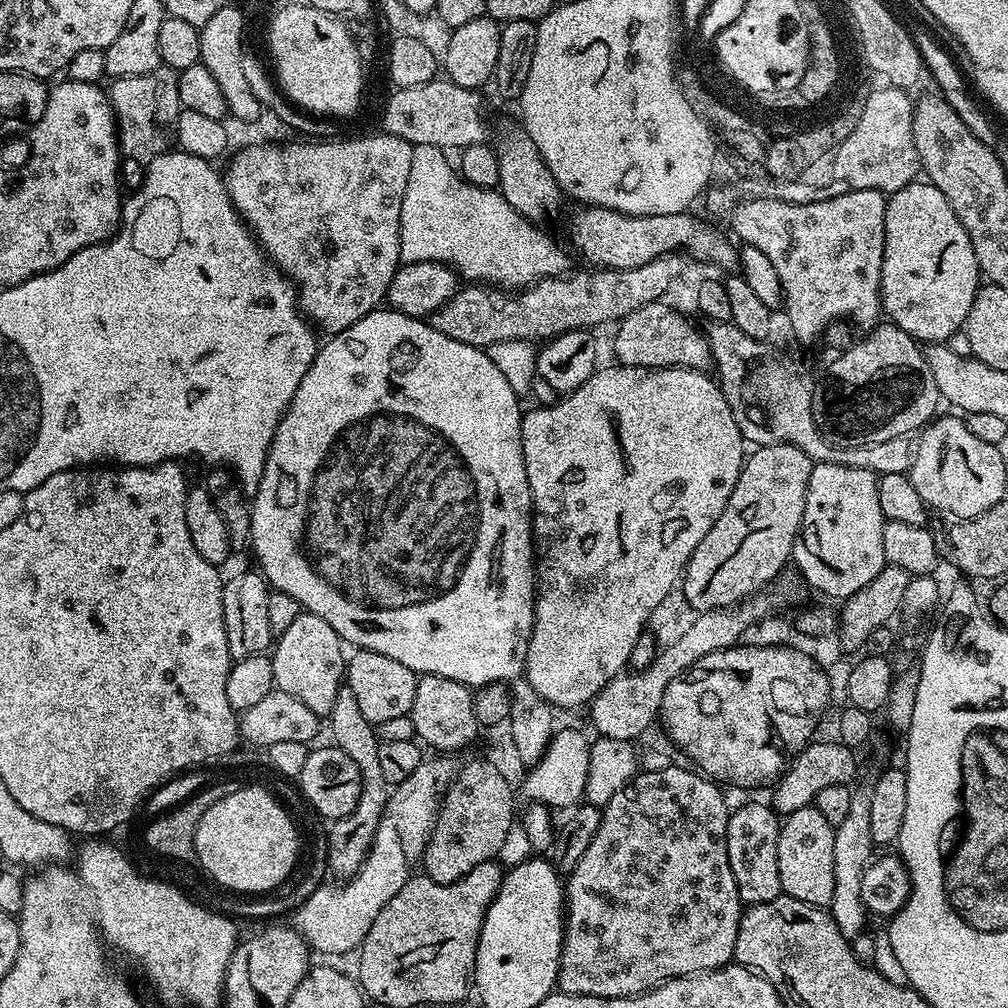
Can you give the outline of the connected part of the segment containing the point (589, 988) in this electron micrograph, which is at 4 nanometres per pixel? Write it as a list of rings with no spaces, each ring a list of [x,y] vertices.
[[[669,764],[657,771],[641,771],[610,798],[602,809],[602,822],[594,842],[590,842],[586,854],[582,854],[578,866],[566,876],[566,915],[564,917],[564,949],[560,955],[560,969],[556,979],[559,991],[575,996],[639,996],[650,988],[657,988],[667,980],[679,976],[693,976],[699,972],[709,972],[733,963],[738,942],[738,926],[742,905],[738,886],[734,882],[734,870],[730,870],[730,858],[726,854],[726,826],[730,804],[724,801],[721,785],[715,780],[694,771]]]

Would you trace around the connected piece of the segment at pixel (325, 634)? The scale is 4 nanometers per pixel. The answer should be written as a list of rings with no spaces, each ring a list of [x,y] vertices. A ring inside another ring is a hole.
[[[301,611],[300,616],[294,618],[290,627],[275,641],[270,655],[275,687],[290,694],[290,698],[298,698],[298,702],[314,710],[316,716],[327,717],[346,676],[346,648],[334,626],[330,626],[330,622],[322,622],[322,618],[314,614]]]

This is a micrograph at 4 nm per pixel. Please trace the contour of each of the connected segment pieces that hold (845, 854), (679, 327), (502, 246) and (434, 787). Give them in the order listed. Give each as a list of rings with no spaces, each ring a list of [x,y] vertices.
[[[853,791],[850,811],[841,824],[835,825],[834,834],[834,898],[830,905],[830,915],[849,942],[859,932],[865,931],[866,911],[862,902],[861,883],[863,872],[874,856],[874,845],[870,838],[870,798],[867,791]]]
[[[657,302],[634,310],[625,320],[619,321],[612,348],[625,368],[699,368],[713,367],[710,346],[703,331],[695,328],[680,312],[675,312],[668,302]]]
[[[415,145],[412,149],[412,157],[410,158],[410,178],[406,178],[406,194],[402,198],[402,214],[400,215],[400,258],[405,264],[410,262],[438,262],[439,264],[447,264],[449,268],[455,270],[461,277],[464,276],[465,281],[479,282],[484,286],[495,286],[505,290],[519,290],[534,284],[538,280],[544,280],[548,276],[559,276],[565,271],[564,268],[564,252],[556,245],[556,240],[552,236],[547,236],[543,232],[539,223],[527,220],[522,214],[518,214],[518,210],[502,206],[502,197],[499,191],[490,188],[476,188],[472,184],[458,175],[457,169],[448,165],[448,160],[441,149],[434,146]]]
[[[440,754],[437,757],[425,759],[417,770],[406,778],[405,782],[395,785],[389,791],[384,817],[382,822],[378,822],[374,842],[360,869],[343,882],[336,882],[336,885],[328,882],[318,890],[314,890],[314,894],[310,894],[310,898],[306,898],[306,902],[302,902],[302,906],[291,913],[291,927],[295,928],[296,933],[306,941],[313,953],[325,952],[328,956],[344,956],[347,952],[355,953],[363,944],[370,926],[374,926],[374,918],[378,918],[382,906],[386,906],[386,902],[390,902],[390,898],[394,898],[394,894],[398,894],[398,890],[402,890],[402,886],[406,886],[406,882],[413,875],[412,863],[415,860],[417,863],[423,857],[424,850],[428,847],[432,827],[436,825],[440,801],[460,769],[459,762],[454,760],[455,757],[448,754]]]

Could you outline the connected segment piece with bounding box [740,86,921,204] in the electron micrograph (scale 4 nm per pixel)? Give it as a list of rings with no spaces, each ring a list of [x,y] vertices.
[[[877,87],[866,98],[857,124],[827,156],[810,162],[789,180],[748,178],[752,180],[744,180],[740,184],[743,195],[753,200],[770,198],[791,204],[809,204],[854,190],[878,190],[891,194],[902,190],[902,186],[913,183],[921,171],[912,129],[914,100],[900,88],[884,87]]]

